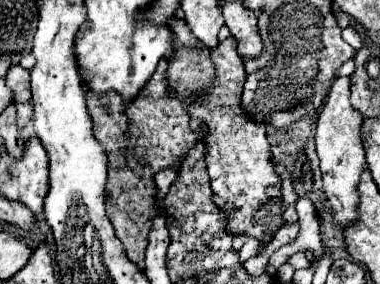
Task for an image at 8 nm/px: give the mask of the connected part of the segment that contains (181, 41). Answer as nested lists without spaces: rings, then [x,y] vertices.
[[[172,17],[172,19],[168,21],[168,25],[170,25],[170,27],[174,27],[174,29],[172,29],[172,31],[174,31],[174,47],[182,47],[182,45],[198,47],[198,43],[196,43],[198,39],[196,39],[194,35],[190,35],[190,29],[188,29],[186,21]]]

